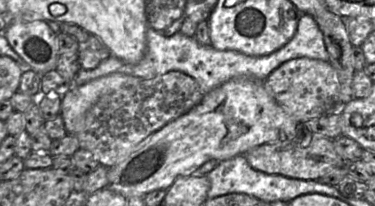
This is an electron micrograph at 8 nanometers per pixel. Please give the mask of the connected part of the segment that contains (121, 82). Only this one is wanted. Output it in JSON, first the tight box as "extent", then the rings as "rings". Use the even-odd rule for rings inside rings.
{"extent":[60,72,140,135],"rings":[[[116,72],[81,86],[73,86],[61,100],[60,114],[67,134],[76,135],[81,130],[81,122],[86,113],[100,97],[120,88],[135,85],[140,80],[139,77]]]}

